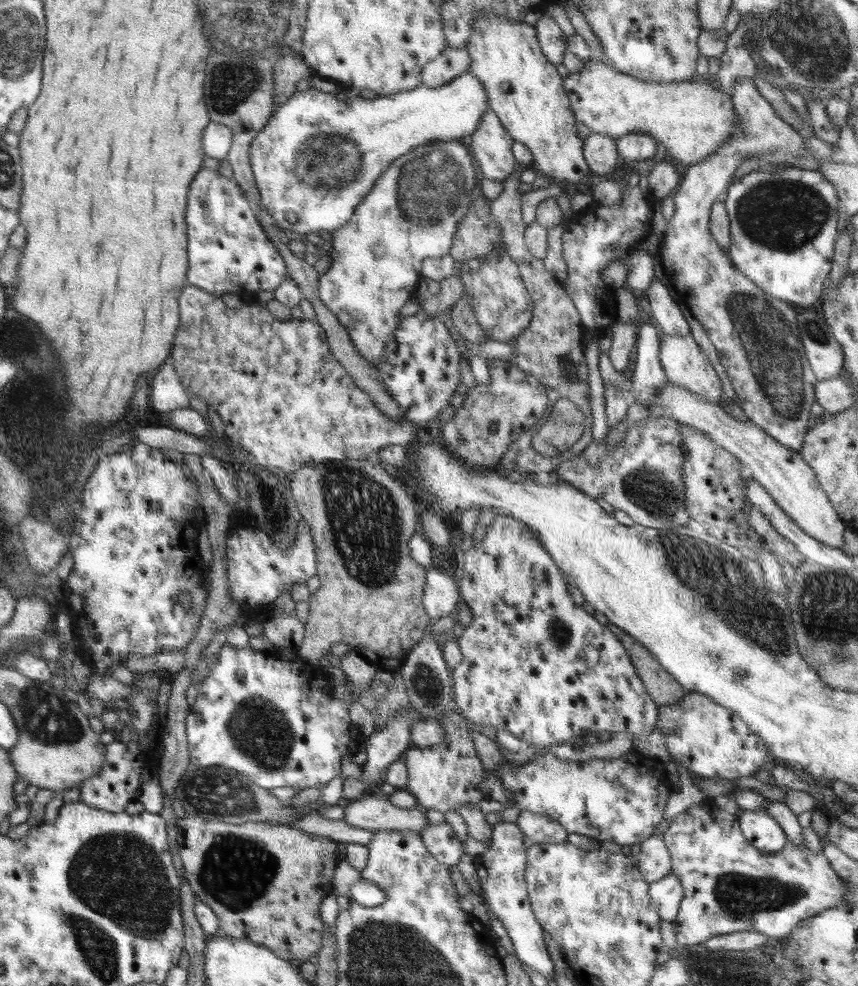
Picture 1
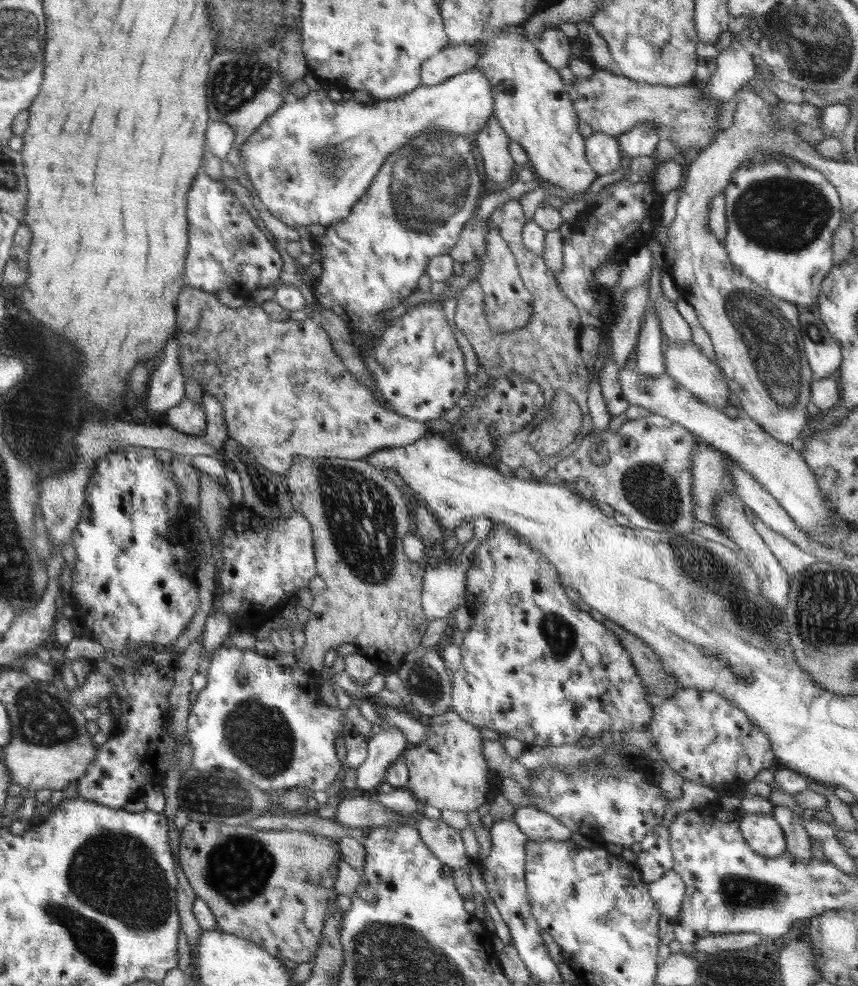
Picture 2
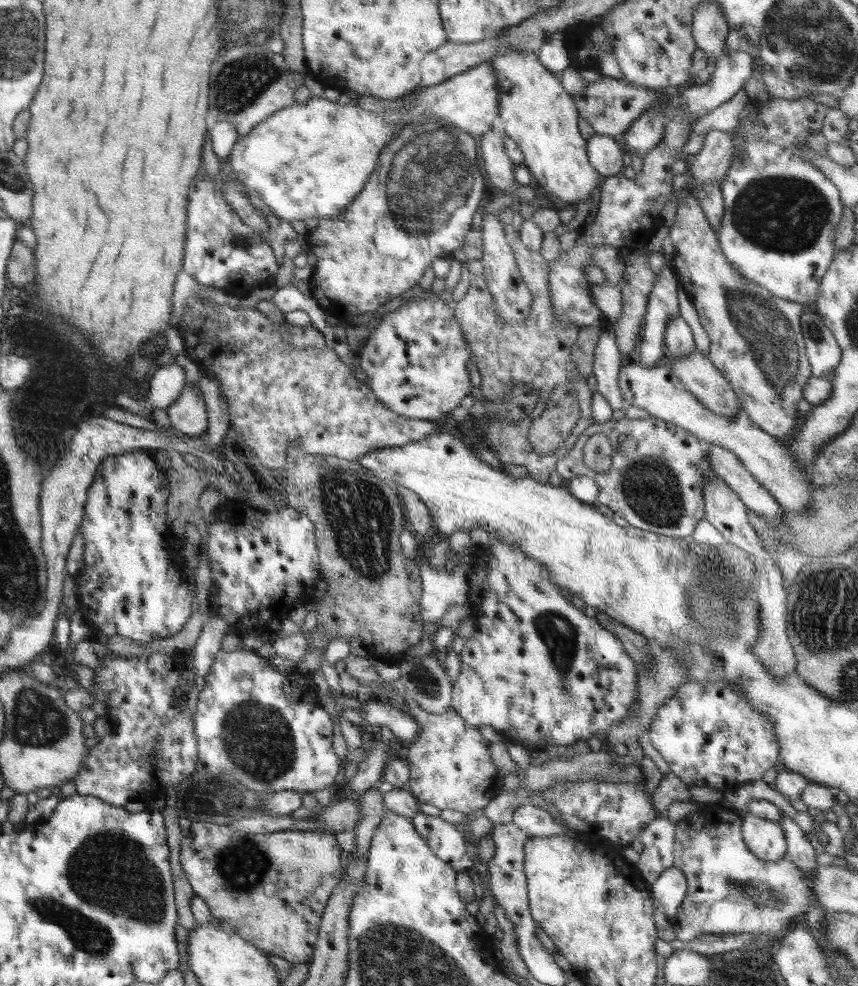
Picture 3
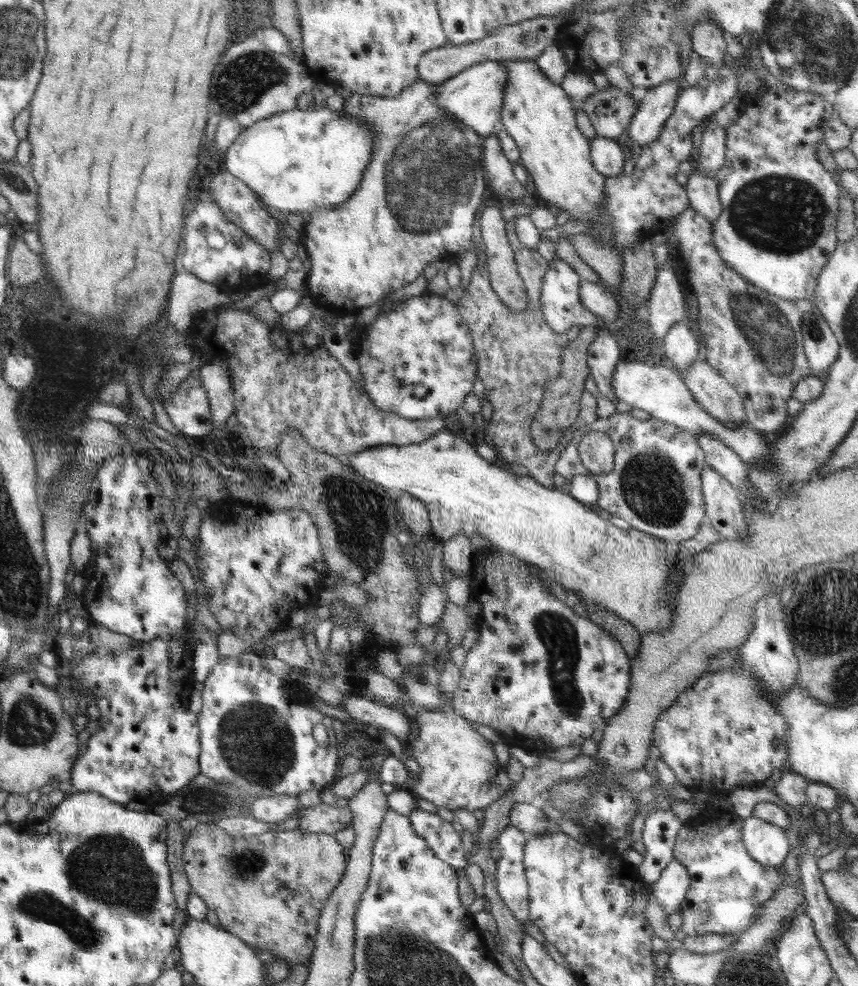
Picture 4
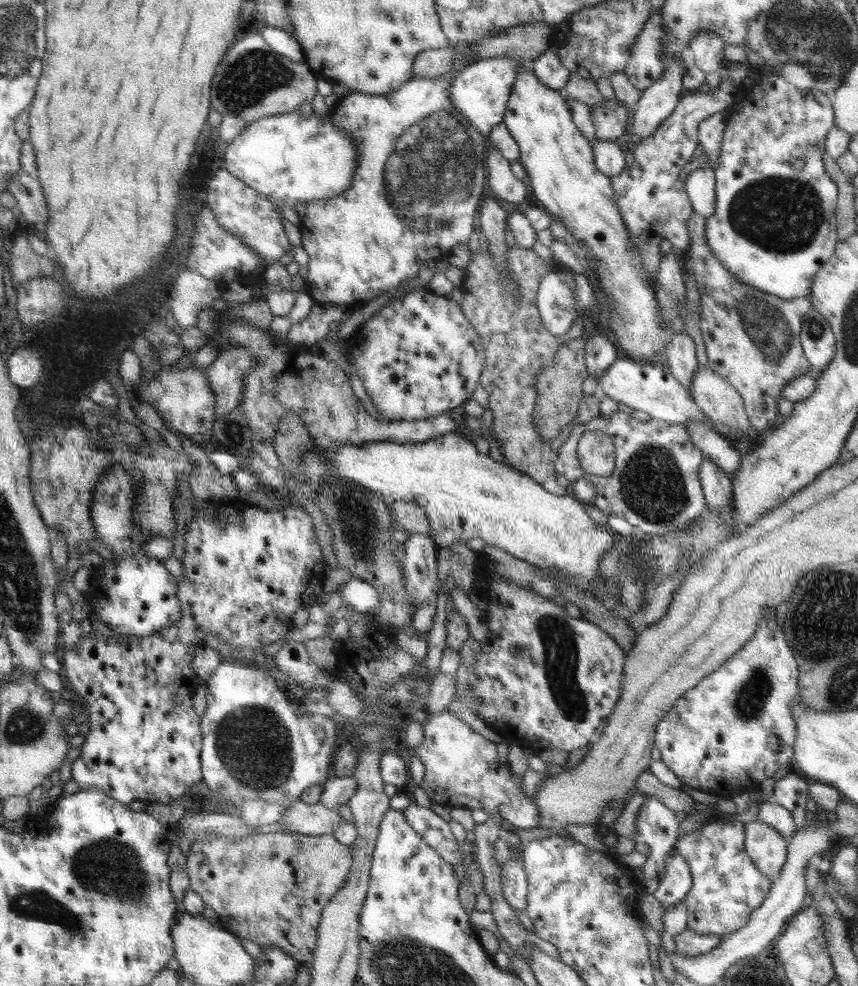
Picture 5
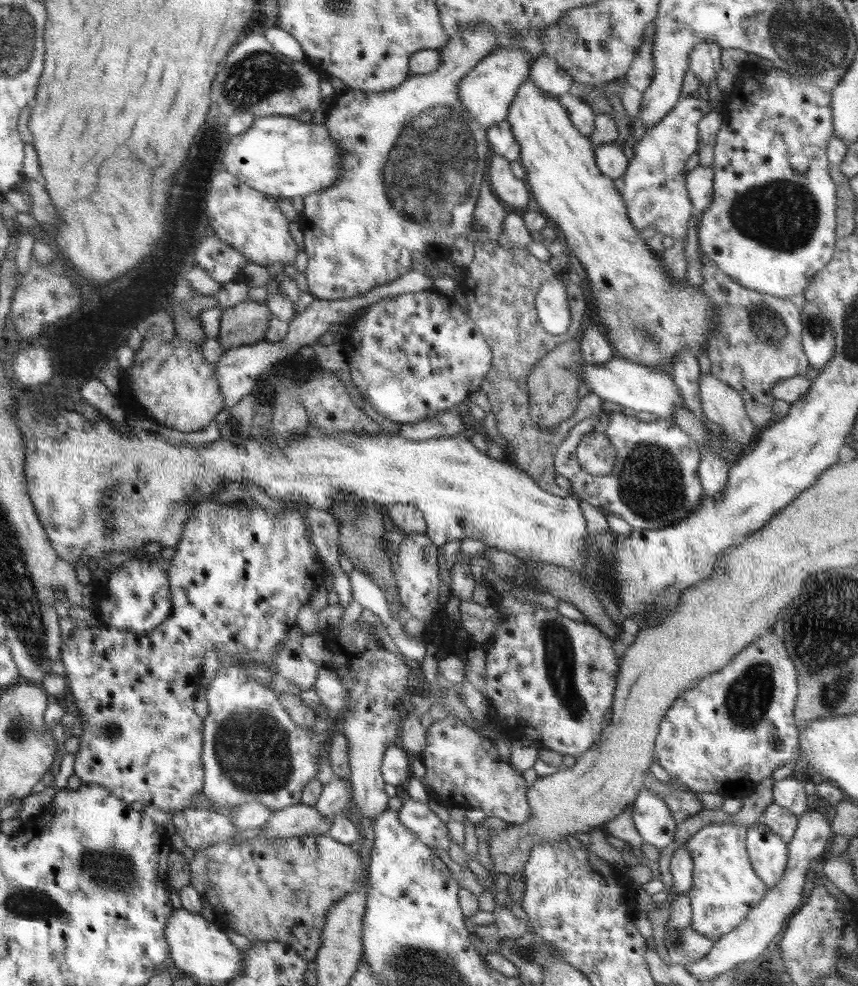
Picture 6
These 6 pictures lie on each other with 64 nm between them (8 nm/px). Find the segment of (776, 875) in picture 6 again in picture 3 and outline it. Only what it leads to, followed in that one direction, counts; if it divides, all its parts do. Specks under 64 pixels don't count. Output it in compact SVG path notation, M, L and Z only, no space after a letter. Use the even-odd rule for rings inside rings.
M749 814L741 823L744 843L756 857L768 862L785 857L787 843L780 823Z

